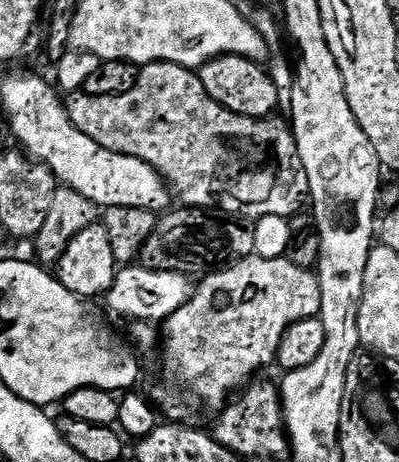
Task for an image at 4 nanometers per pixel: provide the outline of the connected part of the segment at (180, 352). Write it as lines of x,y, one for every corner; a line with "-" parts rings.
252,255
236,265
212,271
200,281
203,282
194,286
189,300
161,325
163,382
149,397
171,423
195,423
206,413
222,413
252,378
262,374
259,372
266,365
276,364
287,328
298,321
318,317
321,307
318,276
312,270
297,267
297,263
289,263
286,257
261,259

